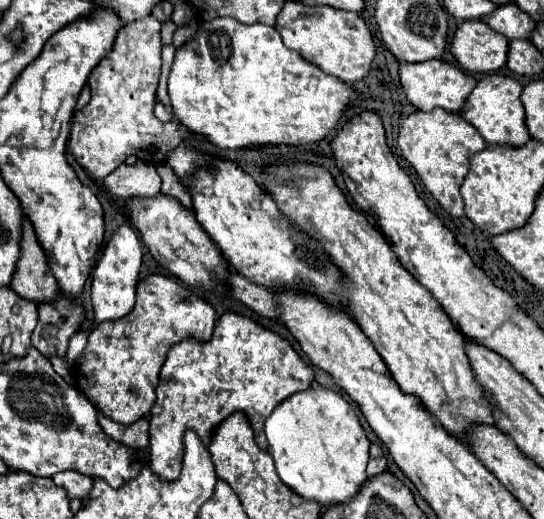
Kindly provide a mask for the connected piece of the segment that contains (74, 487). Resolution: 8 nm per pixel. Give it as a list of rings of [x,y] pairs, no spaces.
[[[66,470],[62,474],[56,474],[52,480],[54,480],[56,486],[60,486],[60,488],[66,490],[66,494],[68,494],[70,500],[72,498],[84,500],[90,494],[92,482],[94,482],[92,478],[88,478],[84,474],[78,474],[78,472],[72,472],[72,470]]]

